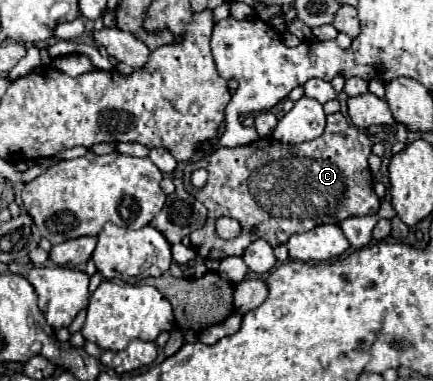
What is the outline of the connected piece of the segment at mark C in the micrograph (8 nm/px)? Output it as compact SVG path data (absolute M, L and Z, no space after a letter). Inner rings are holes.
M341 112L329 114L329 122L327 128L323 132L323 136L311 140L311 142L303 142L303 144L283 144L277 142L275 138L259 138L257 142L251 142L247 146L237 146L237 148L219 148L213 154L201 158L199 162L191 162L183 168L183 186L187 188L187 192L191 192L191 196L195 196L199 202L205 204L205 208L209 210L207 214L207 224L195 232L191 232L191 246L195 248L195 252L201 258L215 258L215 260L223 260L227 256L243 256L245 248L257 240L263 238L267 240L273 248L287 244L289 236L297 234L297 232L307 232L309 228L313 228L319 220L325 220L329 216L331 224L339 224L351 216L367 216L367 214L375 214L379 210L379 198L373 190L373 178L371 178L371 170L369 170L369 156L371 156L371 146L373 142L369 140L367 134L359 132L359 128L355 128ZM195 168L205 168L209 172L209 180L205 184L203 190L195 190L189 182L189 176ZM283 196L287 200L291 200L291 206L283 206L277 200L283 200ZM295 200L299 200L299 204L303 206L301 212L295 212ZM227 216L233 218L241 224L241 234L233 240L223 240L215 234L215 220Z

